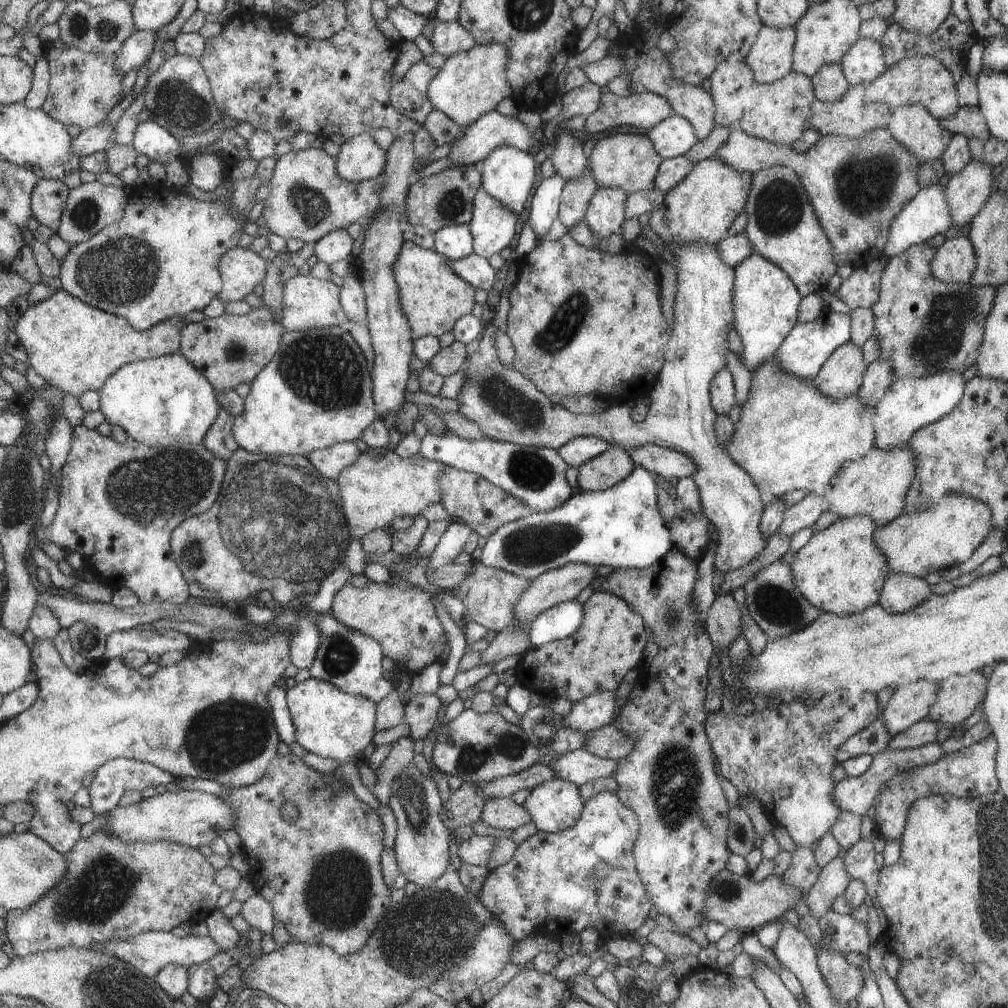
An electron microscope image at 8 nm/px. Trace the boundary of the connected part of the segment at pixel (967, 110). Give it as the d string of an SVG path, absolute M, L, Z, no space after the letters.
M964 105L953 117L940 119L942 128L949 130L952 135L965 135L967 139L979 138L988 140L991 136L989 126L978 105Z

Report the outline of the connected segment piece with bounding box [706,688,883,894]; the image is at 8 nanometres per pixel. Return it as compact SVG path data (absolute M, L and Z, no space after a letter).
M838 688L838 690L834 690L834 692L830 692L830 694L824 694L824 692L815 692L818 694L823 694L819 699L819 704L816 705L806 705L802 699L799 697L795 697L794 700L790 703L781 703L777 709L772 708L771 710L764 710L757 712L756 710L747 715L728 715L724 713L723 710L716 711L708 714L708 724L706 725L706 734L709 734L710 742L714 742L714 754L718 754L718 764L720 766L720 772L722 776L733 784L739 794L742 797L749 797L753 801L761 802L764 810L766 811L766 815L771 818L774 826L784 827L788 831L788 834L791 836L793 841L797 844L798 848L794 850L793 859L791 862L790 868L783 874L783 878L786 883L789 883L796 888L799 888L804 894L808 894L808 890L812 889L814 884L817 882L817 878L821 872L821 868L817 862L816 856L812 851L812 844L821 839L824 834L830 832L833 828L834 824L836 824L838 817L841 816L841 807L834 802L834 789L838 784L838 778L834 778L834 770L838 770L838 757L837 754L840 753L840 748L845 744L846 741L849 740L853 734L860 732L862 729L873 724L878 718L882 716L882 707L878 705L878 701L876 701L876 693L870 692L869 690L864 690L864 692L844 692L842 688Z

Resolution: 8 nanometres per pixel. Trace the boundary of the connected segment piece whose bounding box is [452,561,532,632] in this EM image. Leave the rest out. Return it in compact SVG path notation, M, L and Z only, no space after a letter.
M474 561L473 571L460 585L453 588L453 594L466 605L464 620L474 620L488 630L501 631L513 621L514 609L521 600L522 594L532 584L532 580L509 573L502 569L484 566L480 561Z

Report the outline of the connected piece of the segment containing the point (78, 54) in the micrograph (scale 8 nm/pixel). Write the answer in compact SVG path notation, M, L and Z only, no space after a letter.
M61 38L49 43L45 53L51 62L50 96L43 106L46 112L68 125L89 129L103 123L124 99L124 73L117 69L119 53L86 52L68 46Z

